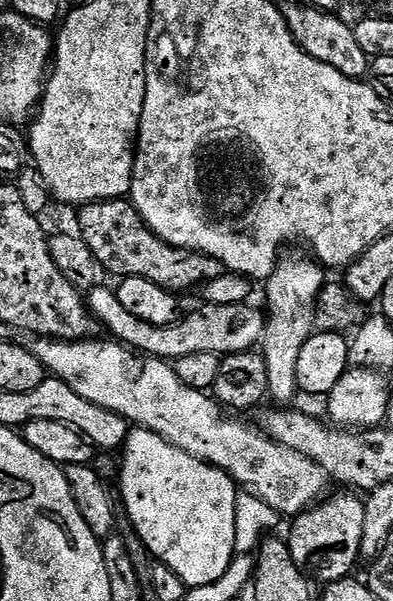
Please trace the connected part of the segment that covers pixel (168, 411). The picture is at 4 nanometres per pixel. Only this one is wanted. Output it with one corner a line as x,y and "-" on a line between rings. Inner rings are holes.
34,338
28,347
53,379
68,382
80,398
88,398
88,402
120,414
131,425
152,430
205,464
224,470
235,484
268,502
279,517
298,516
323,499
332,481
312,458
277,444
265,431
241,424
241,419
231,418
213,395
184,386
167,361
143,359
121,342
98,339

